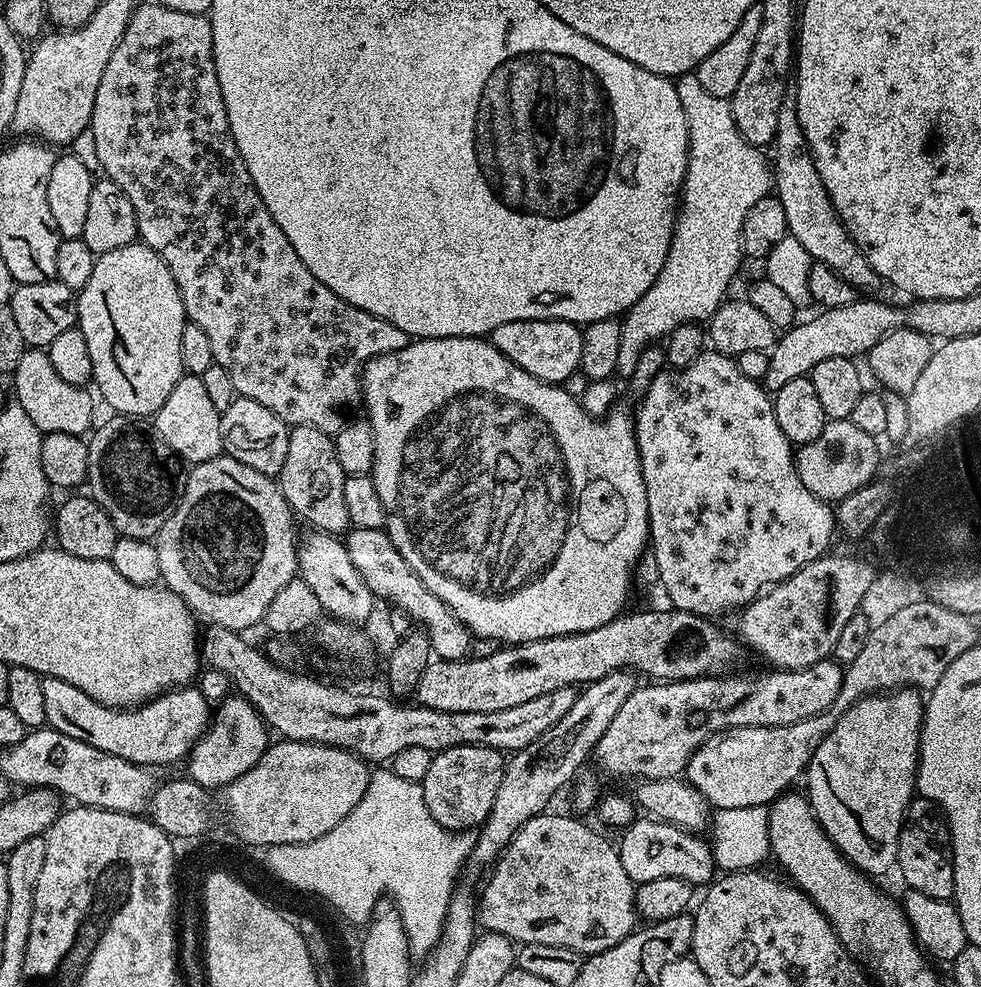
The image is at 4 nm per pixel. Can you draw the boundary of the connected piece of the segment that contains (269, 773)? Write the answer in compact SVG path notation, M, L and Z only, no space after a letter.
M283 738L277 741L264 751L253 768L242 774L242 778L222 789L224 808L232 819L231 831L239 837L257 841L261 846L314 842L314 838L322 838L322 834L334 830L334 826L338 826L338 822L342 822L342 818L346 818L346 814L350 814L350 810L362 802L370 775L369 761L344 748Z

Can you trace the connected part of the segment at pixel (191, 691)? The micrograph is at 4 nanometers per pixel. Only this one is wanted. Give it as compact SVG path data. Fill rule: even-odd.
M45 676L42 679L42 702L46 706L47 727L149 770L164 768L179 760L181 763L210 723L210 702L196 686L173 688L138 708L121 710L104 707L90 698L90 694L82 694L78 686L62 682L62 678Z

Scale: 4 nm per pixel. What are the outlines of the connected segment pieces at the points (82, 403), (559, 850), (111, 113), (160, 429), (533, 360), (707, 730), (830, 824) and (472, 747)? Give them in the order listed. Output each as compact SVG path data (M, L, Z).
M28 348L24 351L17 368L10 374L10 380L12 380L13 390L16 391L15 403L20 404L22 410L26 410L30 422L34 422L34 426L38 426L42 434L53 432L84 436L93 427L93 393L91 391L88 393L87 387L63 380L58 370L54 370L47 351L39 348Z
M541 814L530 818L522 827L516 831L514 838L505 846L500 853L500 859L491 865L488 881L484 884L484 889L478 892L478 920L487 931L497 932L505 938L515 942L517 945L537 944L538 946L566 946L566 950L574 950L581 956L587 958L610 950L610 946L618 946L630 933L637 931L638 913L636 911L636 890L637 885L626 874L625 868L620 861L620 849L615 843L612 844L600 832L595 832L588 824L583 824L580 820L575 820L572 816L548 816Z
M152 2L152 4L137 3L134 14L126 26L126 32L122 34L122 40L118 42L118 46L114 46L114 52L110 54L110 62L106 62L106 70L102 70L102 82L98 82L98 94L94 94L94 114L92 115L90 127L94 134L94 143L98 149L98 162L103 175L107 179L113 180L124 191L126 198L130 198L130 206L134 206L134 214L138 218L139 239L147 244L149 248L153 248L162 258L162 262L166 262L166 266L180 291L180 297L184 303L185 317L191 323L202 326L202 330L206 330L206 338L210 338L210 346L214 349L215 364L222 366L222 370L226 370L226 374L230 374L237 397L245 396L254 402L262 402L262 406L266 406L266 410L274 410L274 414L278 414L278 418L282 418L285 424L289 426L305 424L306 426L314 426L318 430L329 434L340 432L342 426L346 426L351 420L357 419L359 412L356 411L361 411L362 408L362 373L364 365L375 356L402 350L408 345L410 338L405 332L398 330L398 326L394 326L394 322L386 322L374 314L366 314L366 310L358 310L358 306L350 306L350 302L346 302L346 298L338 298L338 294L334 294L334 290L330 290L330 286L322 286L322 282L318 282L318 278L314 278L314 274L310 274L310 270L306 270L306 262L302 262L302 258L298 258L298 254L294 254L294 246L290 246L290 238L286 238L286 234L282 234L282 230L278 230L278 222L274 222L274 218L270 218L270 210L266 210L266 202L262 202L258 190L252 185L252 179L246 170L246 162L242 162L242 158L238 154L238 146L230 134L230 122L226 118L226 102L222 102L222 86L218 86L218 74L214 70L214 42L212 41L211 19L207 15L182 14L182 10L170 10L170 6L162 6L158 2Z
M185 374L180 377L174 390L170 390L166 402L162 402L162 406L156 412L154 431L162 438L162 442L166 442L166 446L170 446L170 450L180 457L181 461L189 465L201 464L224 452L221 415L212 399L208 397L202 378Z
M519 320L498 326L498 330L490 334L490 339L499 352L526 370L526 374L534 374L534 378L543 384L563 385L570 374L581 371L583 336L581 325L565 320Z
M829 658L819 660L810 665L809 668L794 668L791 670L768 670L765 676L736 676L737 674L725 674L723 676L699 676L697 680L674 680L671 682L648 682L648 685L638 686L622 702L622 707L618 709L618 714L614 714L614 722L610 722L610 727L606 729L606 734L598 742L594 753L595 759L600 759L600 764L608 772L613 772L616 776L638 776L641 781L652 781L660 779L670 779L679 777L687 769L688 759L700 749L705 742L718 732L724 732L727 728L749 728L750 726L790 726L794 722L802 722L806 718L814 718L818 713L826 711L838 698L838 690L844 681L844 674L841 665L835 659Z
M915 688L863 696L828 731L806 769L808 802L825 834L856 869L872 878L896 868L904 815L916 792L924 706Z
M463 744L435 753L422 781L430 814L452 832L480 827L490 814L490 806L494 806L494 798L498 798L505 763L505 753L477 744Z

